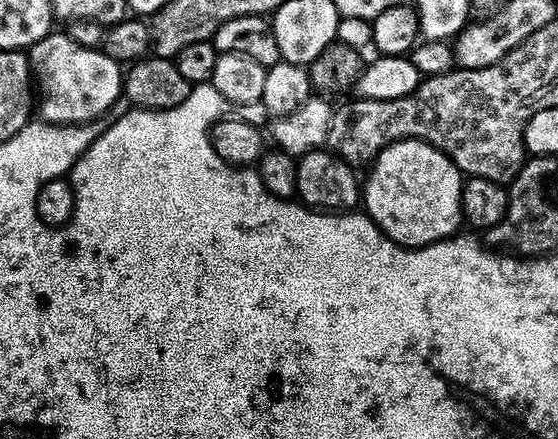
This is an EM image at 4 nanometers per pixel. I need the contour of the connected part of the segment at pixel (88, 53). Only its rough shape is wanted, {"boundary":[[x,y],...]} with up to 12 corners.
{"boundary":[[51,31],[27,50],[47,123],[101,118],[123,68]]}

